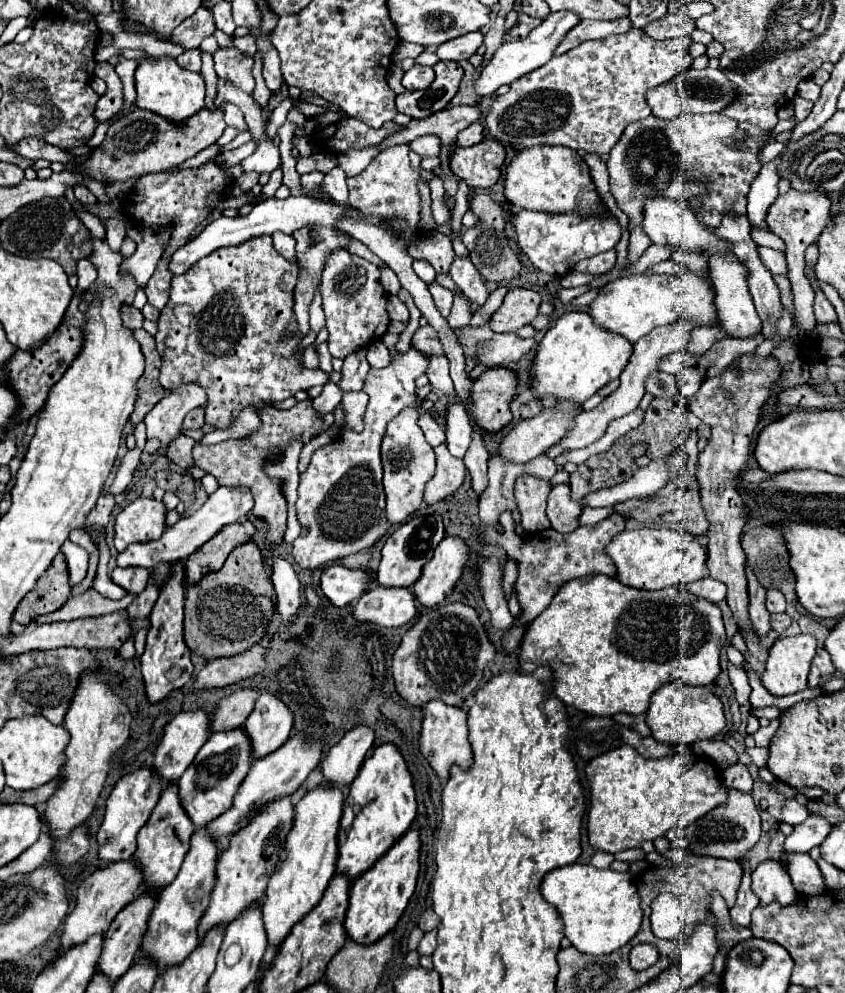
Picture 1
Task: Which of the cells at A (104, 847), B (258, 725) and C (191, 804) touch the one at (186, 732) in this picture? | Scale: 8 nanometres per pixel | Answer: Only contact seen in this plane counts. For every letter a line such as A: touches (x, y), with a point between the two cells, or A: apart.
A: touches (157, 775)
B: apart
C: touches (194, 757)

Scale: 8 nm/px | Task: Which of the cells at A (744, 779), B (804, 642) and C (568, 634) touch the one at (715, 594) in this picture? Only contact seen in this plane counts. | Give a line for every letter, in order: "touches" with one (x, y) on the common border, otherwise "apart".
A: apart
B: apart
C: touches (696, 596)

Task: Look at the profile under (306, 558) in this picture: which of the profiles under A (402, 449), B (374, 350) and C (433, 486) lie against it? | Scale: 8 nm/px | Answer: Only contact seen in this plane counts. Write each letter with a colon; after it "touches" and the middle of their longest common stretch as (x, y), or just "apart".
A: touches (381, 464)
B: touches (383, 366)
C: apart

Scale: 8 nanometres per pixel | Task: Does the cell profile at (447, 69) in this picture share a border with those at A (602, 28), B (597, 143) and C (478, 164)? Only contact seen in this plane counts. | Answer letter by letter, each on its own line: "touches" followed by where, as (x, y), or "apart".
A: apart
B: apart
C: apart

